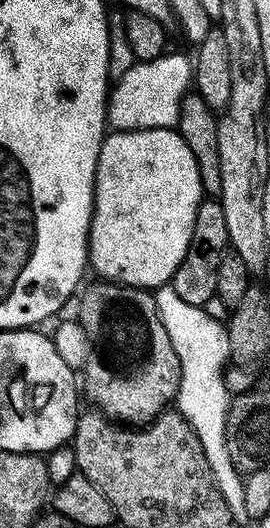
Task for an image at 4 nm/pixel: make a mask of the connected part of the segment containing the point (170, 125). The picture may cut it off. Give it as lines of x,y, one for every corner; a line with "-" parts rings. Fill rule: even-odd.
165,52
153,61
137,61
126,75
115,78
108,95
107,124
113,130
121,129
176,129
180,124
180,104
188,96
193,84
193,62
180,53

